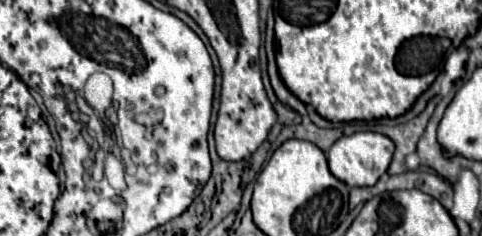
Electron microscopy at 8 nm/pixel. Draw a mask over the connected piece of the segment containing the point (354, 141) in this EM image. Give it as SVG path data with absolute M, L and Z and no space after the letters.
M355 132L351 136L343 136L327 152L329 170L337 180L345 182L347 186L359 186L359 188L373 186L381 178L381 174L387 172L393 148L395 148L393 142L377 132Z

